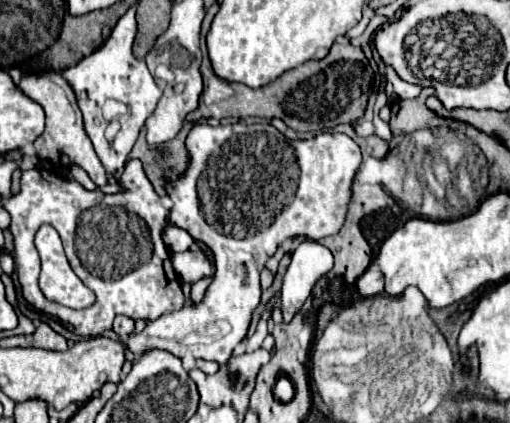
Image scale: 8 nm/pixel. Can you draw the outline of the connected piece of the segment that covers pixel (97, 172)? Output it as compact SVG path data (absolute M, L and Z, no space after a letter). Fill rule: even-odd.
M47 71L43 75L23 75L19 89L31 97L35 103L39 103L45 111L47 123L45 123L45 131L43 135L37 137L35 141L35 153L39 159L51 161L59 167L71 167L71 165L79 165L81 169L87 171L87 175L99 185L107 185L107 173L91 145L91 139L87 137L85 129L83 129L83 119L75 101L75 93L71 89L71 85L63 79L61 73L57 71Z

